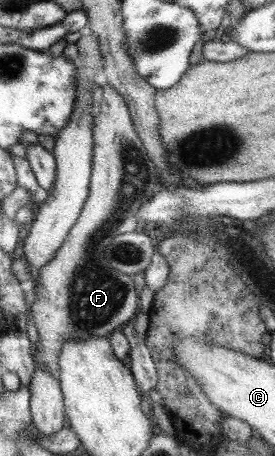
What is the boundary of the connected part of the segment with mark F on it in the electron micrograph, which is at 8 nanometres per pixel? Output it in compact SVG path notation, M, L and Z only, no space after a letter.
M112 86L98 91L91 126L94 143L89 188L83 209L70 227L54 256L39 269L34 280L37 296L29 305L37 330L32 346L33 359L44 365L57 380L57 356L66 340L108 337L119 324L130 321L138 312L139 301L132 276L110 268L102 249L115 237L134 231L135 210L159 192L157 172L132 125L124 100Z

